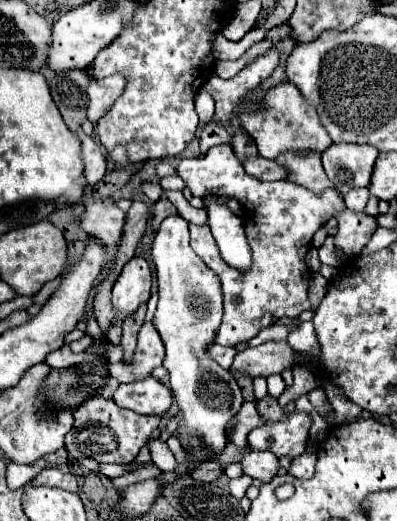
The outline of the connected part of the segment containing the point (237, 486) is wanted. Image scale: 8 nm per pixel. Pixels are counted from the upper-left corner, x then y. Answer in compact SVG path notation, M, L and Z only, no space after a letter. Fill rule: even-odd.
M241 475L239 479L231 479L229 483L229 489L231 489L231 495L237 500L241 500L245 497L247 489L253 485L253 479L249 475Z

